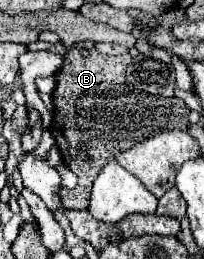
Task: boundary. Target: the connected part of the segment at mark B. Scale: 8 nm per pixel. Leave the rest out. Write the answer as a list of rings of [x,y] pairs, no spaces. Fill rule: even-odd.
[[[86,41],[86,51],[88,57],[84,59],[80,47],[72,45],[62,69],[56,73],[56,89],[52,93],[54,119],[50,133],[62,151],[62,161],[78,177],[74,189],[60,189],[60,201],[66,209],[88,209],[92,183],[116,153],[162,131],[188,129],[188,107],[182,99],[146,95],[134,91],[126,81],[130,53],[116,57],[100,55],[90,41]]]

